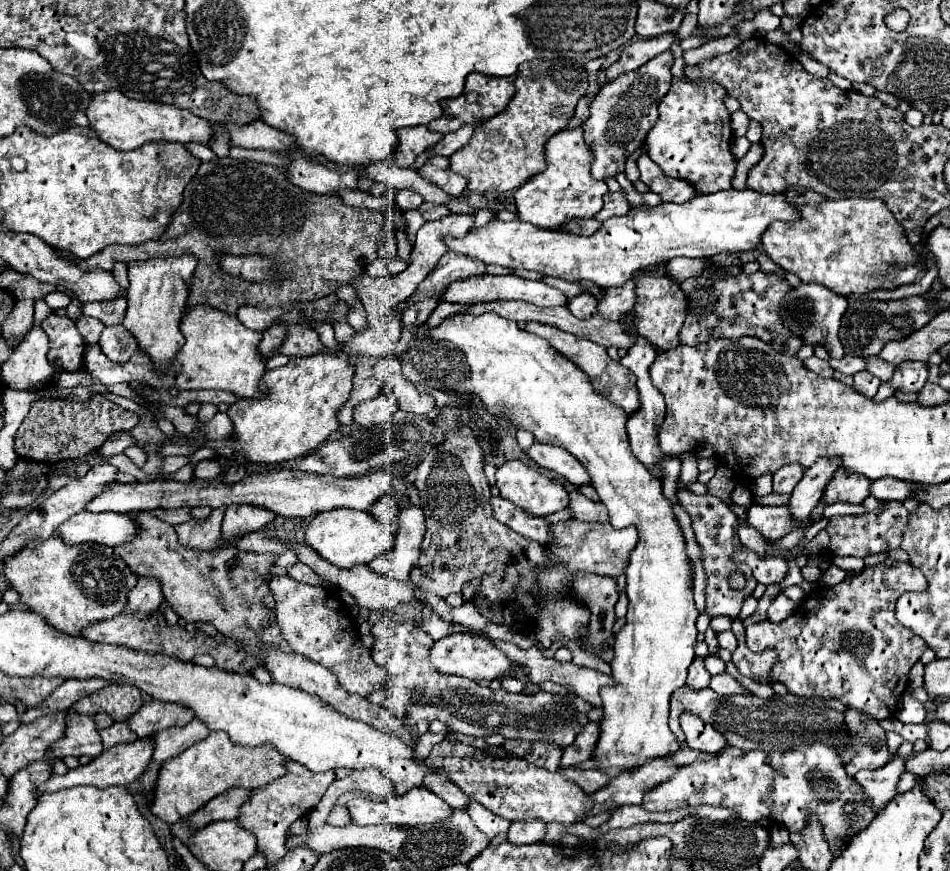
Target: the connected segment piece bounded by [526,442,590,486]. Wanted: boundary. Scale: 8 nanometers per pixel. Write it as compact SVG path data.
M534 442L528 450L526 450L528 458L532 458L538 466L548 468L558 472L560 476L564 476L568 482L572 482L574 486L582 486L582 484L590 484L590 476L586 476L582 464L578 464L578 460L574 460L574 456L570 456L570 452L552 446L552 444L540 444Z

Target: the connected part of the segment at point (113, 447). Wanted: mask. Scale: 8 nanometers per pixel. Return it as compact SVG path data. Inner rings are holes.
M124 430L124 432L114 432L112 438L106 444L102 444L102 448L98 452L102 456L114 456L114 454L122 454L128 446L138 446L138 442L134 440L134 436L128 430Z

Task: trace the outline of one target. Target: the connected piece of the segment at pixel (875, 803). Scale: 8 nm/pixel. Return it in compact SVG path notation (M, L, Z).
M896 756L892 762L878 770L862 770L854 776L854 780L864 790L864 802L874 812L880 812L896 796L896 784L904 772L904 760L906 758Z

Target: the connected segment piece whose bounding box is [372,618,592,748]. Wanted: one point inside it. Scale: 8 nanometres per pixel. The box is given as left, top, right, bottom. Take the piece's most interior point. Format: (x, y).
(415, 690)

